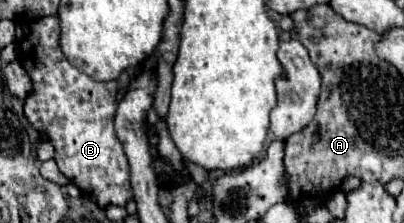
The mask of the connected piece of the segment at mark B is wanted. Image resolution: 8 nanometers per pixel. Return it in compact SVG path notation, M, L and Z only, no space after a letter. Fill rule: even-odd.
M42 17L32 23L30 35L18 45L18 59L28 69L34 83L34 93L26 97L24 113L38 131L46 131L50 135L50 143L56 149L54 161L58 163L58 169L86 197L90 197L100 207L126 205L126 201L132 197L132 189L128 181L128 159L114 135L116 91L112 91L112 85L94 81L84 71L70 65L60 51L58 39L58 19ZM64 103L70 103L66 113Z

